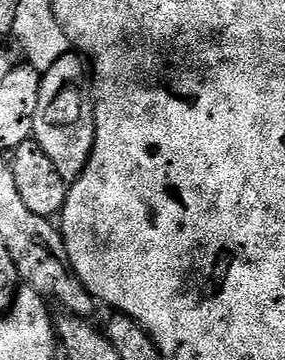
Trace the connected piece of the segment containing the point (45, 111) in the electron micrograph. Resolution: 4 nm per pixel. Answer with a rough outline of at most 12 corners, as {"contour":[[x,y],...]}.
{"contour":[[81,55],[42,72],[32,138],[67,182],[94,149]]}

